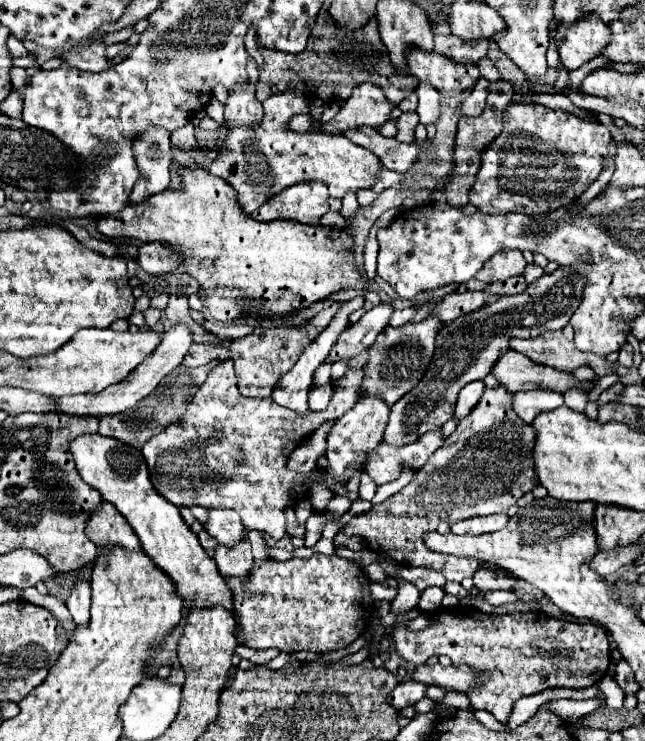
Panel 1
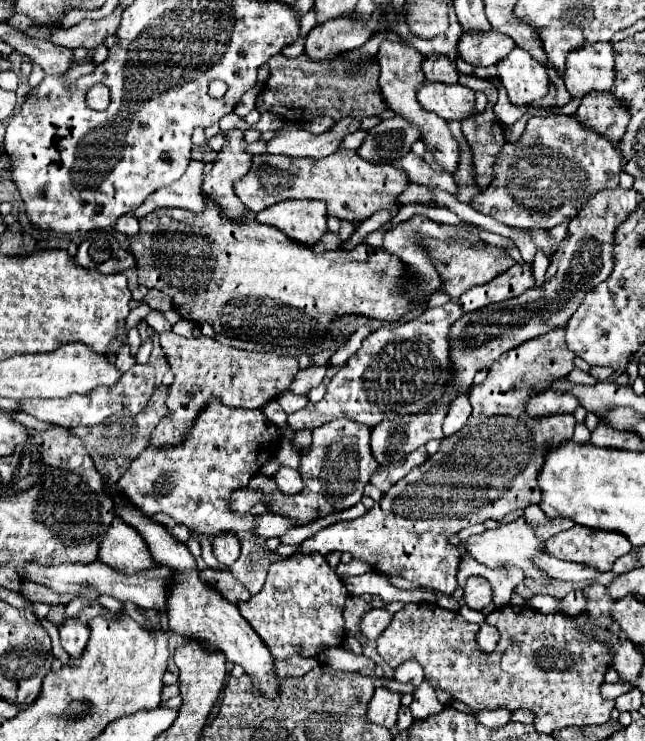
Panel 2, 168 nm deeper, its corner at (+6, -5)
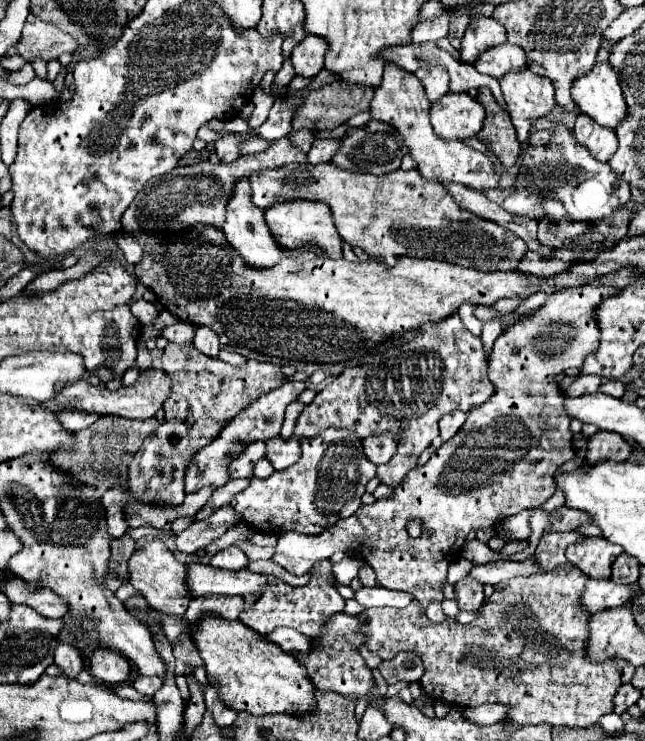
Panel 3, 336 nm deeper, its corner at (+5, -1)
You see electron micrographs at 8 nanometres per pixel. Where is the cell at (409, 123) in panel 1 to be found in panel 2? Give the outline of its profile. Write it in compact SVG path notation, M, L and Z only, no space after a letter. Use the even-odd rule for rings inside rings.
M391 117L367 131L367 137L363 145L357 149L357 153L361 159L369 163L387 165L409 153L411 145L417 139L419 131L415 125L407 123L401 117Z

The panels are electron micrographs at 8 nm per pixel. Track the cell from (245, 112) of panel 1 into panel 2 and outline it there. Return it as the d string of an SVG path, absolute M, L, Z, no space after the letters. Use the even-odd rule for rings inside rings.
M229 131L227 145L223 151L217 153L215 167L205 175L203 191L211 201L221 205L221 213L229 221L241 221L247 215L245 205L233 191L233 185L245 177L251 167L251 155L245 153L245 139L243 131Z

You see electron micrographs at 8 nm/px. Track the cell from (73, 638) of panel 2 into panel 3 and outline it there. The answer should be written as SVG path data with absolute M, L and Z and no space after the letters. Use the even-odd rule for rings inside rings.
M58 643L54 651L54 663L62 669L66 677L76 677L84 669L84 657L82 653L68 643Z

